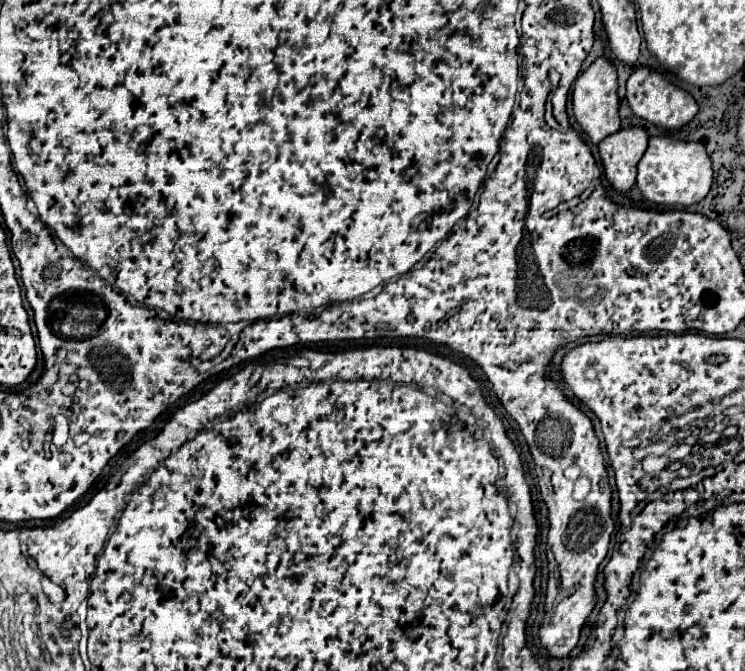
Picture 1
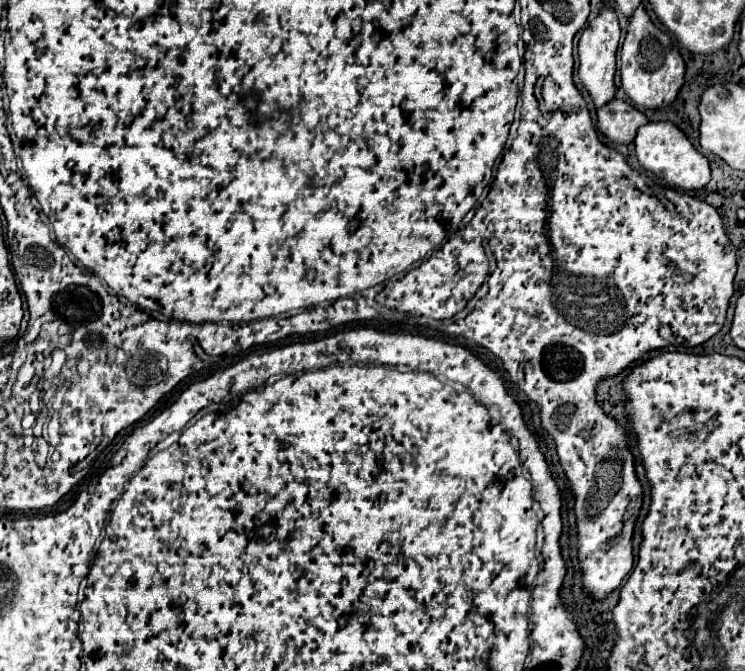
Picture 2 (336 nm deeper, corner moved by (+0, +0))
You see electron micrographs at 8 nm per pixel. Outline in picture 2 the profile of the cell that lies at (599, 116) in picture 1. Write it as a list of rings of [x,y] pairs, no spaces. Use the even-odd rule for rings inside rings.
[[[603,8],[599,12],[599,16],[585,26],[585,30],[581,32],[581,38],[579,38],[579,46],[577,46],[579,62],[581,62],[579,78],[581,78],[583,86],[589,90],[597,108],[615,98],[613,78],[615,78],[615,62],[617,62],[615,52],[617,52],[619,36],[621,36],[621,28],[619,28],[615,10],[613,8]]]

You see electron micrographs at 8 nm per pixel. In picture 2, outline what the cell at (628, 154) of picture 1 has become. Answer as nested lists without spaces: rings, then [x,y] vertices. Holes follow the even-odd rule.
[[[613,98],[609,104],[597,110],[597,126],[599,130],[613,142],[629,144],[635,138],[639,126],[647,122],[645,114],[641,114],[631,104]]]

